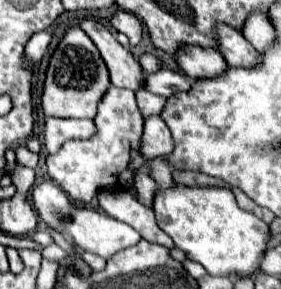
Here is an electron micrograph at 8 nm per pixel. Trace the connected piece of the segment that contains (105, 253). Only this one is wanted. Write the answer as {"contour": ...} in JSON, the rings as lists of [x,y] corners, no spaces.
{"contour":[[[50,180],[36,184],[32,188],[32,192],[30,192],[30,200],[32,200],[32,208],[36,210],[38,218],[48,228],[72,238],[72,242],[76,244],[78,250],[98,254],[104,260],[110,260],[116,252],[120,252],[120,250],[124,250],[128,246],[134,246],[134,244],[138,244],[142,240],[142,236],[130,224],[124,224],[124,222],[100,213],[98,210],[88,210],[88,208],[76,206],[66,196],[66,192],[60,186],[56,186],[54,182],[50,182]]]}

